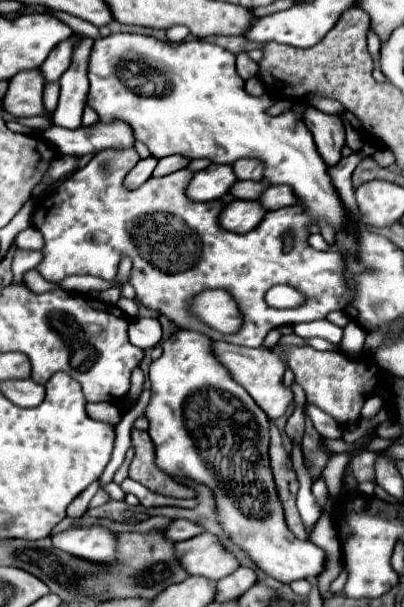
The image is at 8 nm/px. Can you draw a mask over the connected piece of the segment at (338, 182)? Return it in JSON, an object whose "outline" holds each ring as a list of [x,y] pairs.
{"outline":[[[353,152],[351,156],[341,158],[341,162],[339,162],[337,166],[329,168],[331,180],[333,180],[333,184],[335,184],[337,192],[339,192],[339,196],[341,196],[341,200],[343,200],[345,208],[349,206],[351,214],[357,216],[357,218],[359,218],[359,210],[357,210],[355,196],[353,196],[355,190],[353,190],[353,186],[351,186],[351,174],[353,174],[353,170],[355,170],[365,158],[369,158],[369,156],[363,154],[363,152]]]}

